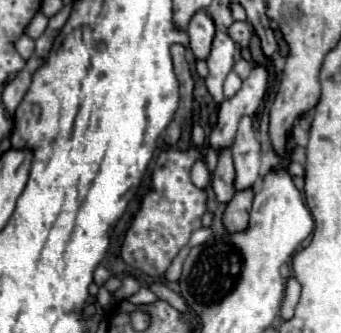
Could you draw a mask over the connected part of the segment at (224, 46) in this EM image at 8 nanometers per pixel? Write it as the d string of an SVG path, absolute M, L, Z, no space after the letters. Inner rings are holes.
M216 32L214 42L212 42L212 52L206 58L206 62L208 62L206 88L210 90L210 94L216 102L216 108L220 106L220 102L224 102L222 84L234 66L234 52L236 52L234 40L226 32Z

